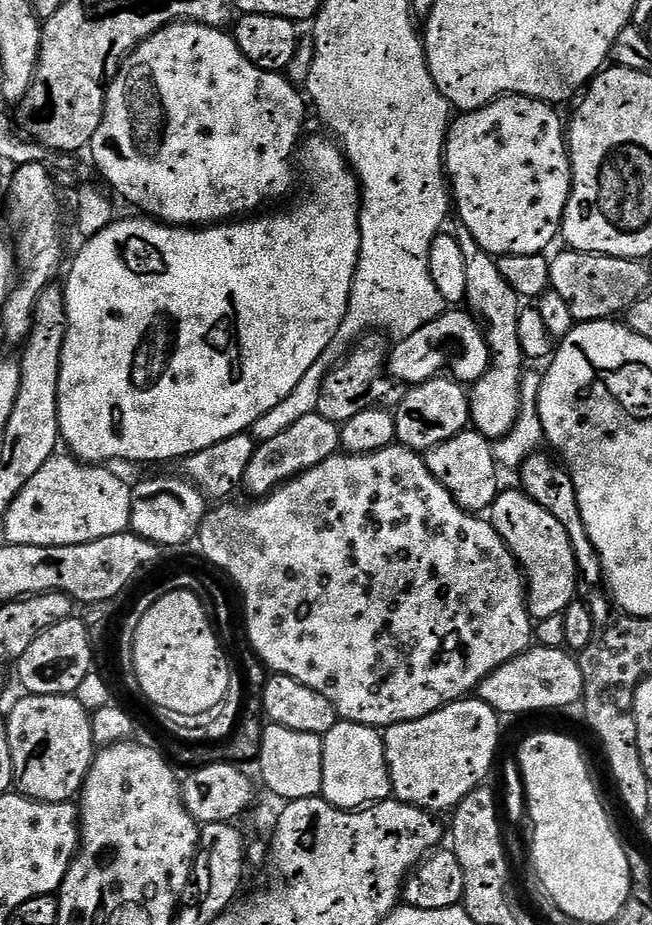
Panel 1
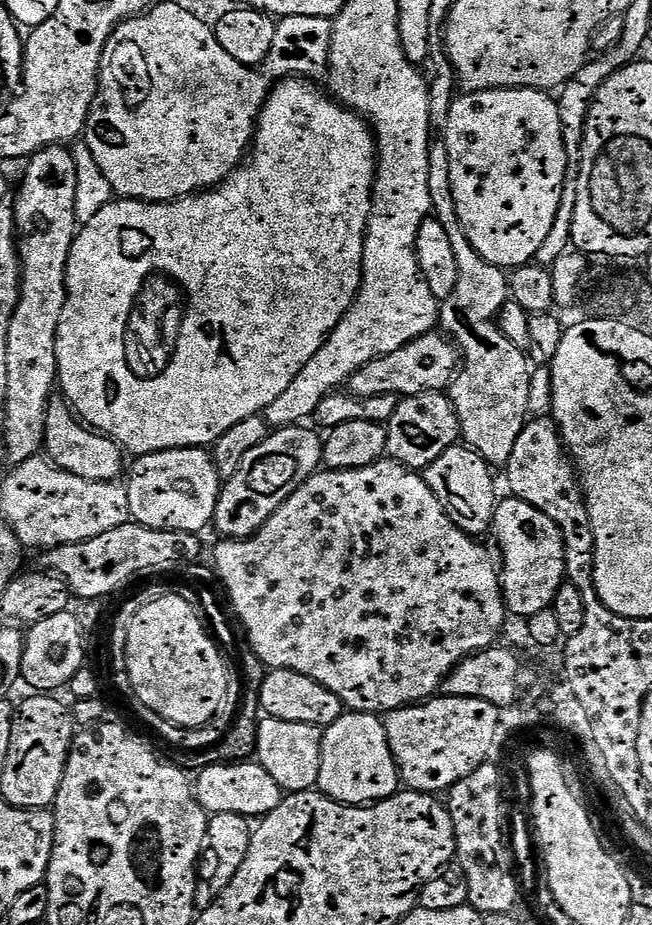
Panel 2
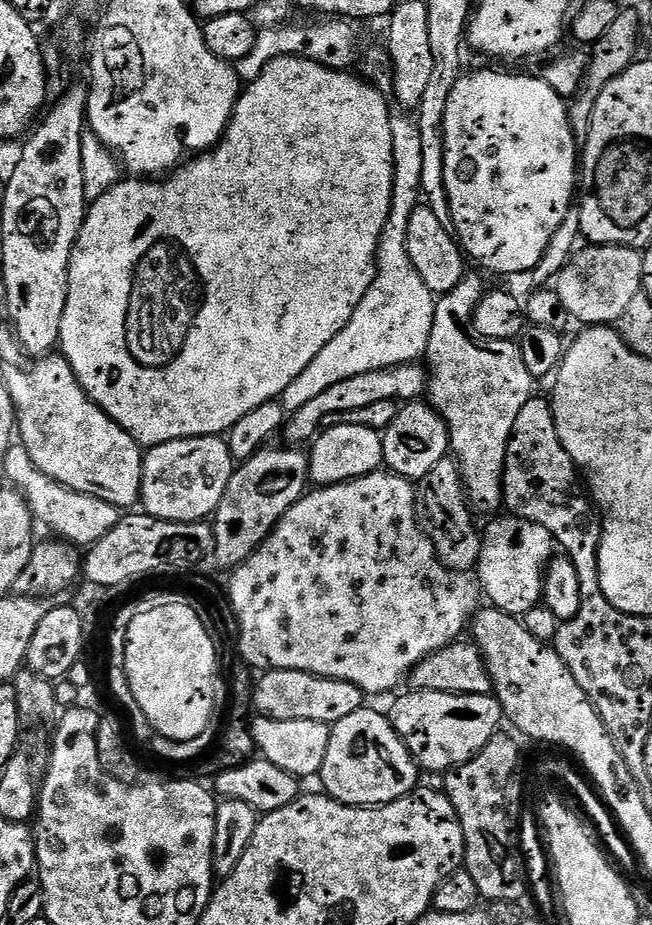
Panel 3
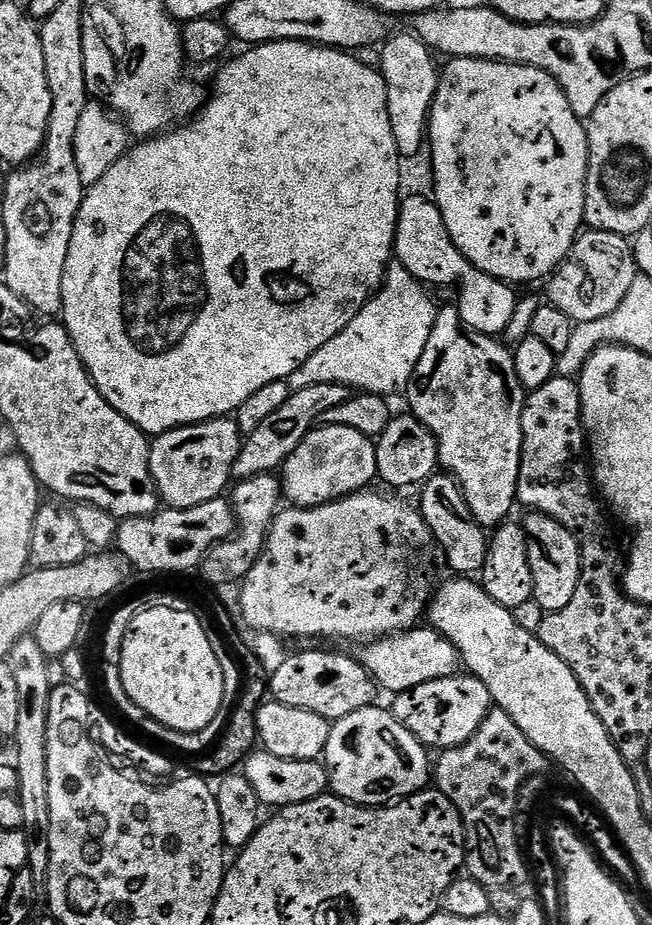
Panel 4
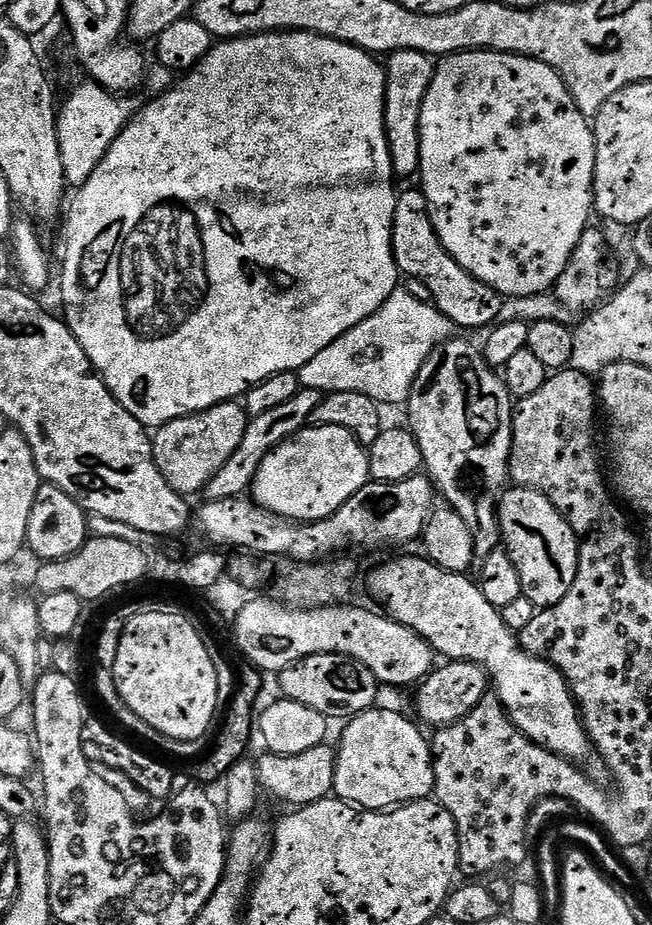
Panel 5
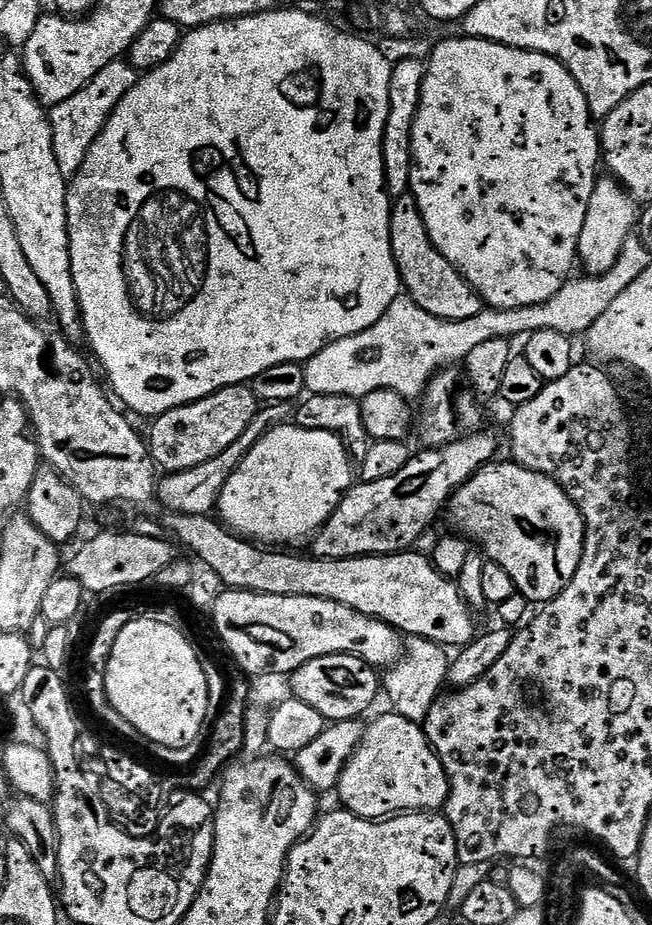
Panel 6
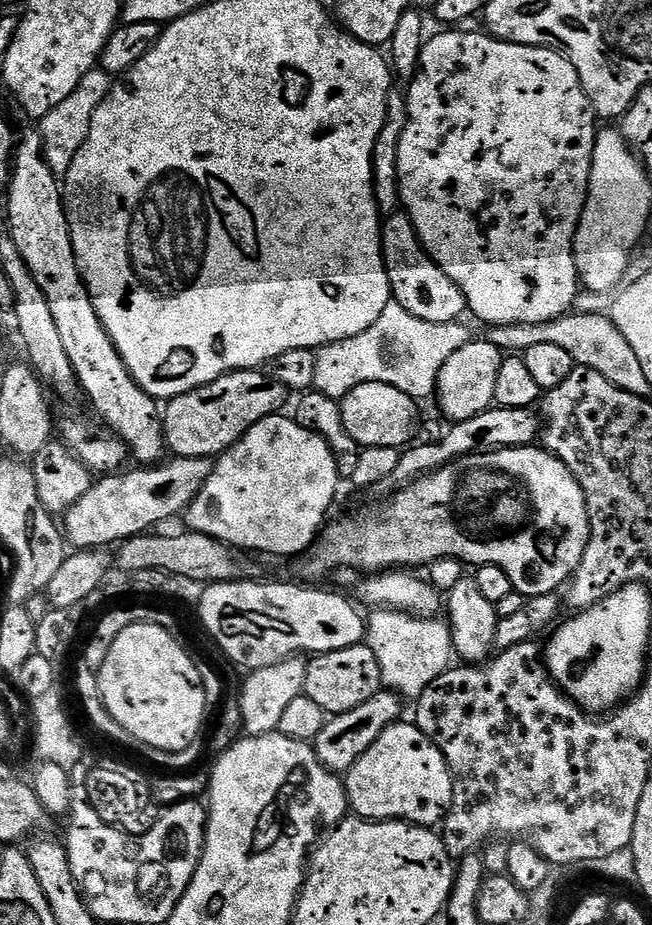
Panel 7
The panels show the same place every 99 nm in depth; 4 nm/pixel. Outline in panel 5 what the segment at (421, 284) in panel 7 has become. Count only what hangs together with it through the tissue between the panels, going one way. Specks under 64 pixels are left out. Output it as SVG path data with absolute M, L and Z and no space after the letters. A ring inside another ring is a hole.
M401 191L396 198L394 222L392 223L392 252L396 255L396 267L405 277L424 284L431 303L446 318L452 320L457 329L484 328L496 324L505 297L494 291L486 282L474 278L442 246L432 225L432 215L428 212L428 199L423 191Z

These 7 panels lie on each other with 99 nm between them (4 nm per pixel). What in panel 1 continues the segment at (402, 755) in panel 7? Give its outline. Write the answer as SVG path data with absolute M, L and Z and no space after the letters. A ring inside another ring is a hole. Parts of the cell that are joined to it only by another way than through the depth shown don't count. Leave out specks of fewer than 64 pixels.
M340 720L325 732L324 757L322 758L322 796L335 808L359 810L392 796L392 779L384 753L384 737L370 726Z

